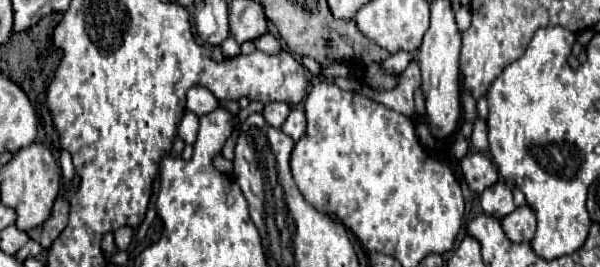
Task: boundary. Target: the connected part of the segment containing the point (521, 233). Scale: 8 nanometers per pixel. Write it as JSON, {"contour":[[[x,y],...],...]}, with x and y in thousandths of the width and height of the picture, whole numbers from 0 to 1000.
{"contour":[[[878,768],[862,775],[855,798],[838,813],[835,843],[838,843],[838,865],[845,873],[848,903],[885,903],[892,888],[892,858],[895,858],[892,805]]]}

